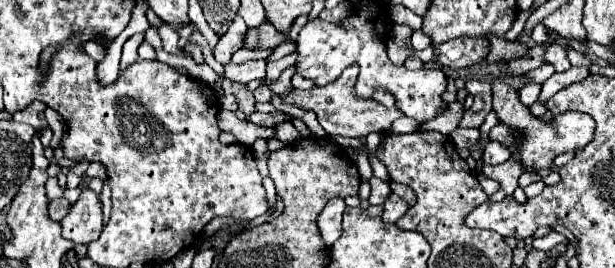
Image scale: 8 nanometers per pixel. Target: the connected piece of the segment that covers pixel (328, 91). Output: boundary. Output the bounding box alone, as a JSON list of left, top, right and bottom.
[279,64,403,138]

